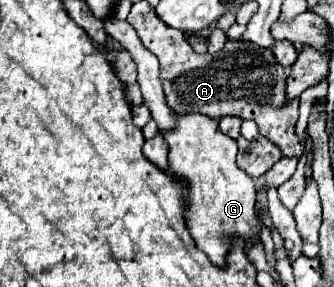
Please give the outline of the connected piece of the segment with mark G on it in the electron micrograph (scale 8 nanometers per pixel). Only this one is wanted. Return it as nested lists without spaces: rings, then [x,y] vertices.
[[[175,111],[173,117],[177,125],[171,131],[159,133],[171,149],[171,173],[189,183],[189,199],[185,207],[187,227],[197,247],[215,265],[225,265],[231,235],[239,235],[243,239],[259,239],[255,183],[245,171],[237,167],[237,143],[219,131],[219,119],[211,119],[207,115],[179,115]]]

